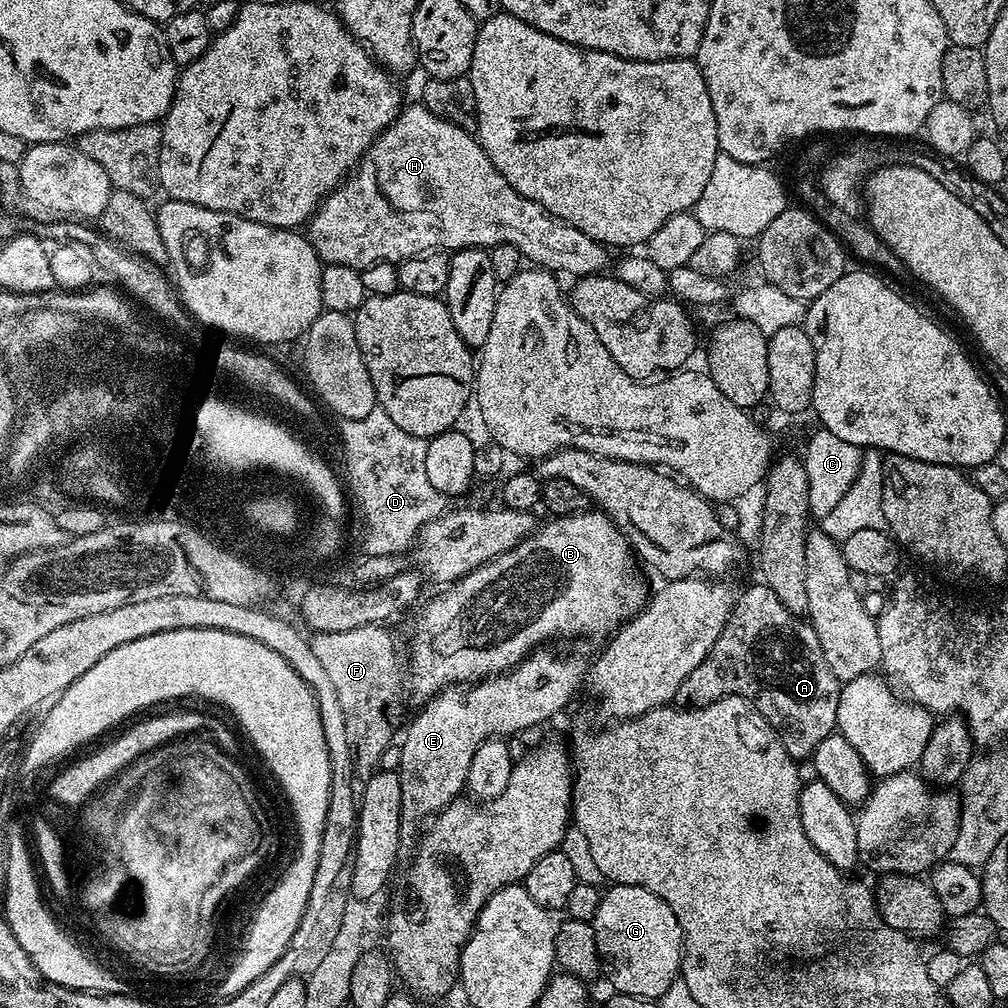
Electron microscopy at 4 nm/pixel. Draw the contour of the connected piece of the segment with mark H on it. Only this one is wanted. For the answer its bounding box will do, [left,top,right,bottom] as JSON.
[366,102,609,278]

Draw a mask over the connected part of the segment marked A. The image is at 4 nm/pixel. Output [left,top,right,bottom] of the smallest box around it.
[675,582,842,762]

